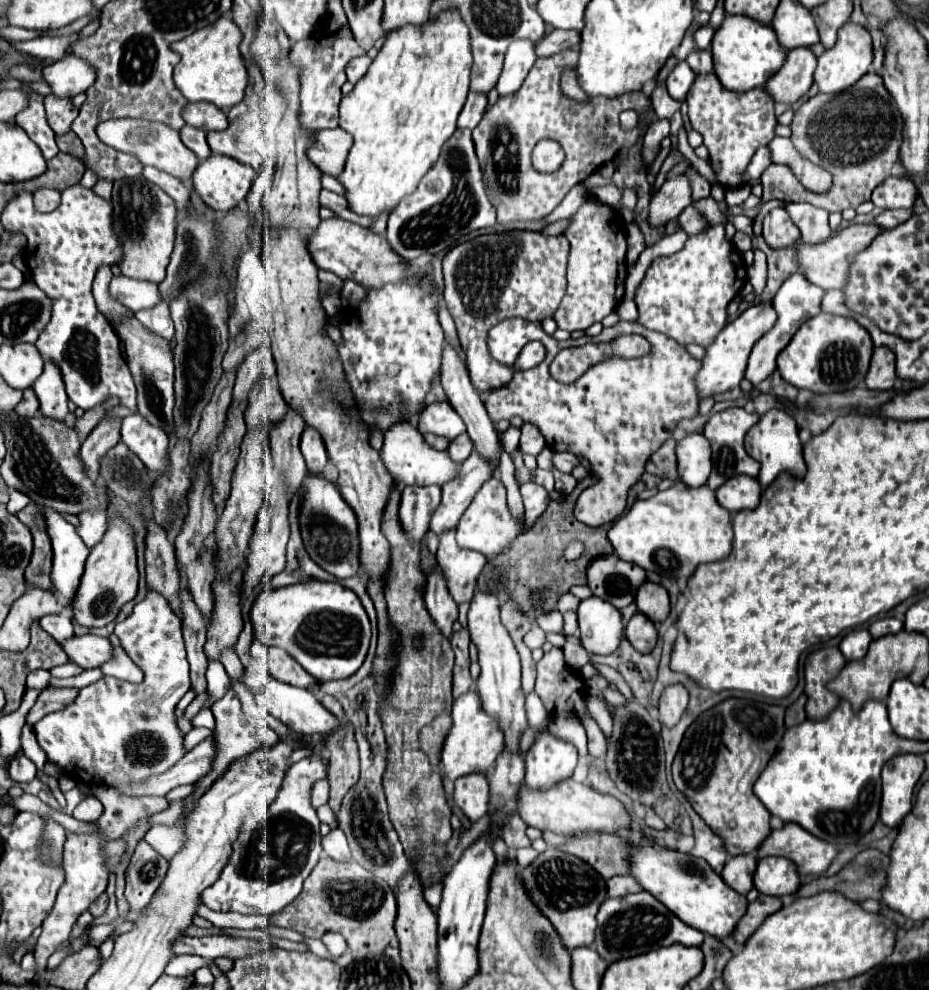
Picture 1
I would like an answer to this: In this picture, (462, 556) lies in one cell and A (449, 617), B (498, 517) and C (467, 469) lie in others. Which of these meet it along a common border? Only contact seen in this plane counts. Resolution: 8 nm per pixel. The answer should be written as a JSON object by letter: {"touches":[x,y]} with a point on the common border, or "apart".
{"A":{"touches":[445,586]},"B":{"touches":[468,548]},"C":{"touches":[446,532]}}

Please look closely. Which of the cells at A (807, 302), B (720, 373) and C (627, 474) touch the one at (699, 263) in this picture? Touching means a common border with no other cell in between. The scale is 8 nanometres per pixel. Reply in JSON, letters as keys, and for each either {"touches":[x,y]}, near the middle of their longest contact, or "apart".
{"A":"apart","B":{"touches":[718,332]},"C":{"touches":[660,333]}}

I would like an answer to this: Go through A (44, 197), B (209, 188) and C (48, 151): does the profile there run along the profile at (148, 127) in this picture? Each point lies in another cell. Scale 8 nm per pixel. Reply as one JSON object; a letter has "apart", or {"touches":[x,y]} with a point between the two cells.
{"A":"apart","B":{"touches":[195,169]},"C":"apart"}

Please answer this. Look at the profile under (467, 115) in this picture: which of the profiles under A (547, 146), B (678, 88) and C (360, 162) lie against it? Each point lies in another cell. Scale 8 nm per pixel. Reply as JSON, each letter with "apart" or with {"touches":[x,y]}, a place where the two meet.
{"A":"apart","B":"apart","C":{"touches":[461,109]}}

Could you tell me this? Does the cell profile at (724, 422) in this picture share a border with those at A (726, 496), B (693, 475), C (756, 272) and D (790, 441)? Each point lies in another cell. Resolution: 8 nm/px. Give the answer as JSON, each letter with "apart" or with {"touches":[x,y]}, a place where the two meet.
{"A":{"touches":[735,475]},"B":{"touches":[711,455]},"C":"apart","D":{"touches":[746,450]}}

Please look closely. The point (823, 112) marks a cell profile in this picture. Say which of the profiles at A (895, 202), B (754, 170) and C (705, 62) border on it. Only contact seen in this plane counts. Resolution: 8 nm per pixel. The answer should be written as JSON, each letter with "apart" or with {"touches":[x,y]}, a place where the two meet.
{"A":{"touches":[884,181]},"B":{"touches":[763,171]},"C":"apart"}

